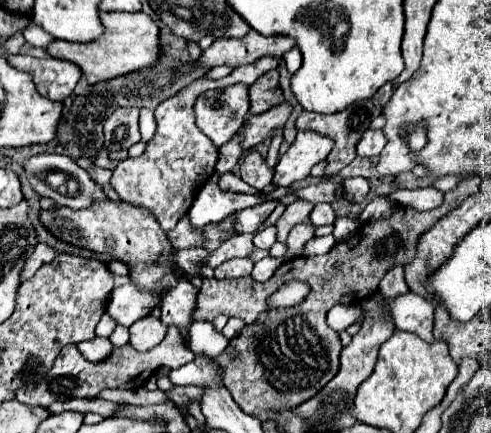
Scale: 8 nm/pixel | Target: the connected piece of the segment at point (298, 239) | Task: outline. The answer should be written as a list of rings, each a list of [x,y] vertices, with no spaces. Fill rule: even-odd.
[[[309,222],[297,224],[291,228],[289,238],[287,238],[287,246],[289,246],[289,254],[285,258],[297,258],[303,254],[303,244],[313,238],[313,226]]]

